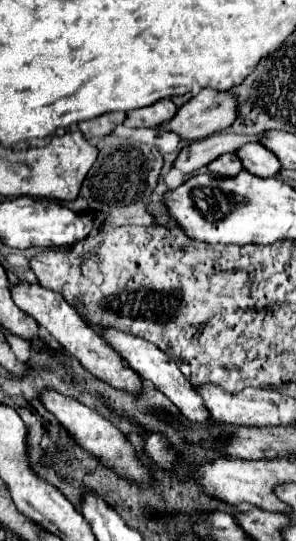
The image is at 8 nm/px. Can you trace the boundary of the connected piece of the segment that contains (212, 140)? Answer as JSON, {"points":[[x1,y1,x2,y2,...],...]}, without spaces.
{"points":[[217,133,211,135,203,141,193,141,189,145,185,145,181,149,181,153,177,155,173,167,191,175,193,171,209,165,213,159,217,159,223,153,233,153,237,151,241,145,249,143,249,141,259,141,261,135,235,135,235,133]]}

